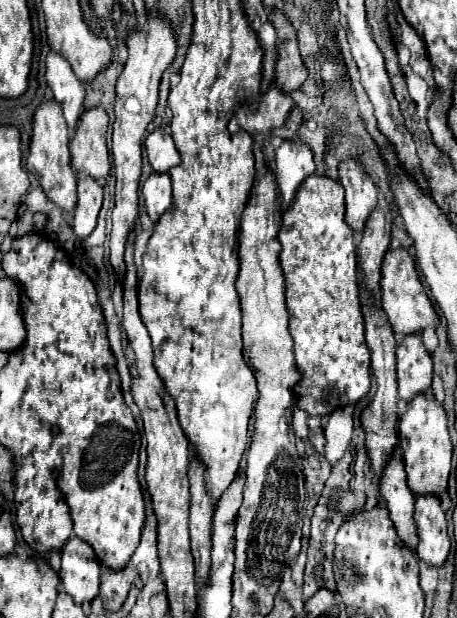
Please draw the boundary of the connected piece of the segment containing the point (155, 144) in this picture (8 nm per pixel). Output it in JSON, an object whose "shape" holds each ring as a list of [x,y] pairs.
{"shape":[[[156,128],[152,134],[148,134],[144,146],[146,146],[148,162],[154,168],[154,172],[168,172],[172,166],[180,164],[180,154],[168,130]]]}

